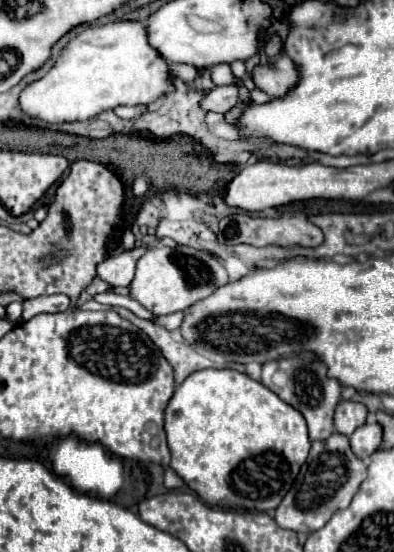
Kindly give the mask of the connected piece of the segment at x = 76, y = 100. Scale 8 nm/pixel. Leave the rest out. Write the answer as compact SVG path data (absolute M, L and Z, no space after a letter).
M113 21L87 27L61 53L55 67L39 81L27 85L19 105L31 117L47 123L85 121L117 105L145 105L175 91L169 63L151 49L147 27L139 21Z

